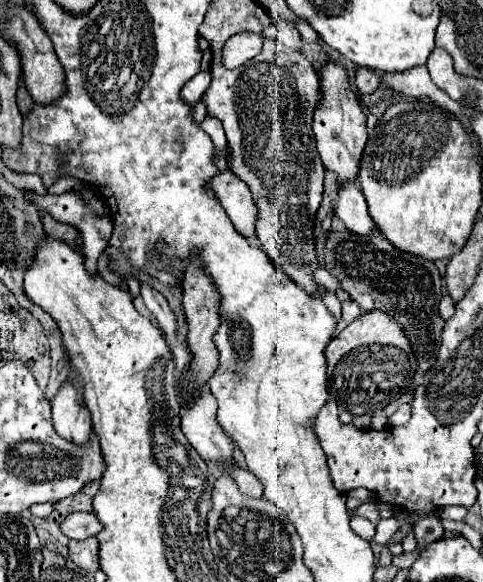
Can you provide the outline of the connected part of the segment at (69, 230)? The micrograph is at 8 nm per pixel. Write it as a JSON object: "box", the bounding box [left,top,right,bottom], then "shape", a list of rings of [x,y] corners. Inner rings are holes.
{"box":[38,209,78,243],"shape":[[[38,209],[38,211],[40,211],[40,217],[42,217],[42,225],[44,225],[44,229],[46,229],[48,233],[52,233],[52,235],[58,237],[58,239],[66,239],[66,241],[70,241],[70,243],[76,243],[78,231],[76,231],[72,225],[64,225],[64,223],[52,219],[52,217],[50,217],[48,213],[44,213],[42,209]]]}

